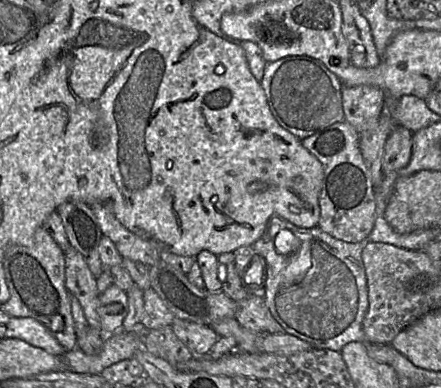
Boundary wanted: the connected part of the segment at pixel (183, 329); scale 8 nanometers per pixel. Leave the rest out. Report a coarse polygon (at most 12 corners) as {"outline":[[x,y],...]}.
{"outline":[[175,319],[172,329],[194,357],[220,337],[211,326]]}

